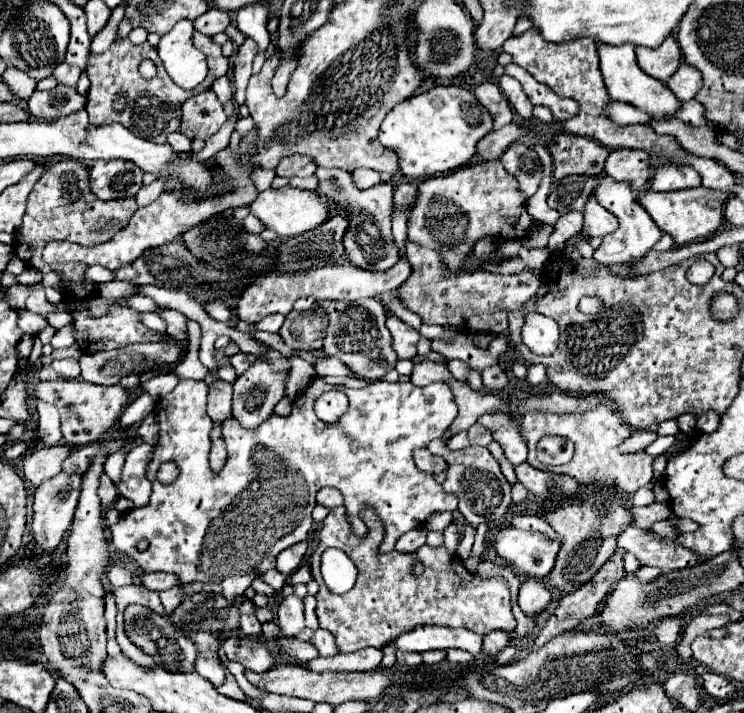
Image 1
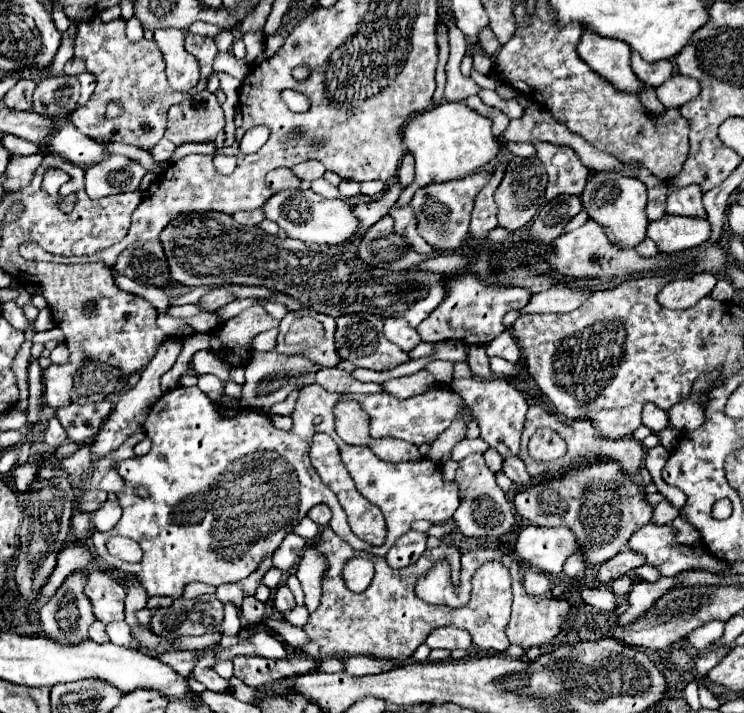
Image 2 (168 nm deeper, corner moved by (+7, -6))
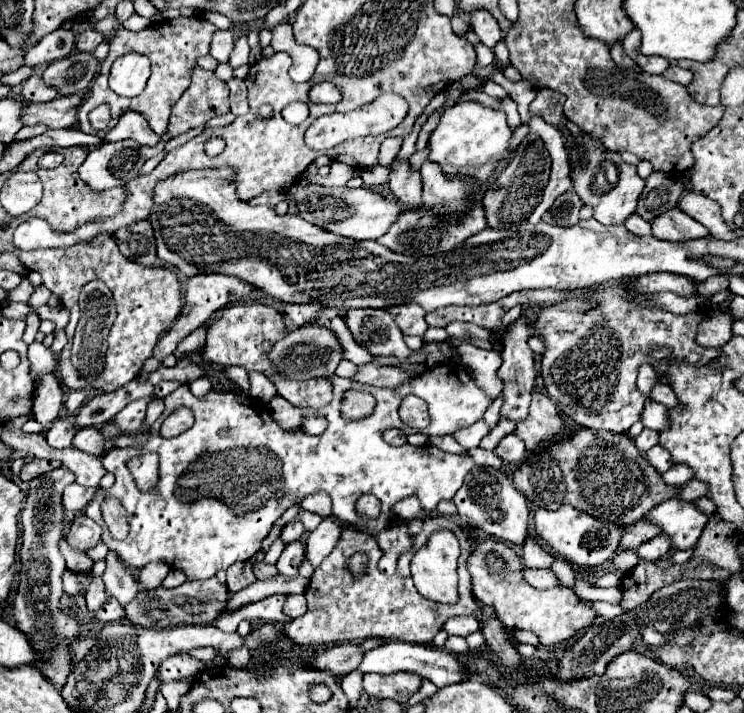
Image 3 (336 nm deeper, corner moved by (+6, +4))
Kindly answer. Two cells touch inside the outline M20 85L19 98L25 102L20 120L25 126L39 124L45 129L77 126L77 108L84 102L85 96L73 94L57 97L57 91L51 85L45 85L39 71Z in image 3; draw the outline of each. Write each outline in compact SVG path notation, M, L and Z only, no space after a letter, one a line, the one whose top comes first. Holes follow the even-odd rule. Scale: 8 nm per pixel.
M36 71L32 76L22 82L21 95L19 96L25 104L50 102L57 97L57 91L51 85L45 85L41 72Z
M73 94L54 98L50 102L25 104L20 115L25 126L42 125L45 129L66 129L77 126L77 108L85 96Z

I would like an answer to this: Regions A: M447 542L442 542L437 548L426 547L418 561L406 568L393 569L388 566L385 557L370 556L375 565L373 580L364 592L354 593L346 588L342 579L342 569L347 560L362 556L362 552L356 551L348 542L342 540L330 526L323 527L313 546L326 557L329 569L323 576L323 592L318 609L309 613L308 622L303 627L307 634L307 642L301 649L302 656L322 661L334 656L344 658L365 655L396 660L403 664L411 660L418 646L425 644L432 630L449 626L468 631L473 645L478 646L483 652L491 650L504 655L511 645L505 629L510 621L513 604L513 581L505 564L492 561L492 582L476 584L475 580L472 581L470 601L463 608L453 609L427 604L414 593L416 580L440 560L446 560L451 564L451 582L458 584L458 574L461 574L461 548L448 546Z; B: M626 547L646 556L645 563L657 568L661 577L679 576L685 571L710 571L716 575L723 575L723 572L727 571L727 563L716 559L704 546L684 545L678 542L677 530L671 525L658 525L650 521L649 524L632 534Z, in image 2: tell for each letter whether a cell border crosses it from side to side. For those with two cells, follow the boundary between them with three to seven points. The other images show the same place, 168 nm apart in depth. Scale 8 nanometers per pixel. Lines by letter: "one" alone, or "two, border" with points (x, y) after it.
A: one
B: one

